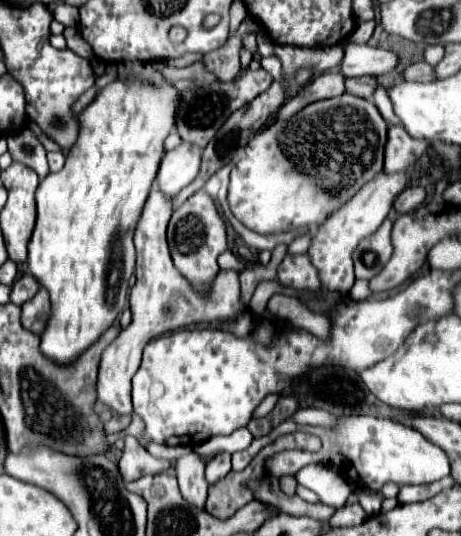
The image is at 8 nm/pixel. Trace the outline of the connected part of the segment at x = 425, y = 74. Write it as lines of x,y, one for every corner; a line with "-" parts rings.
426,61
414,63
414,65
406,67
404,79
408,79
408,81
434,81
434,79
436,79
434,65
428,65

